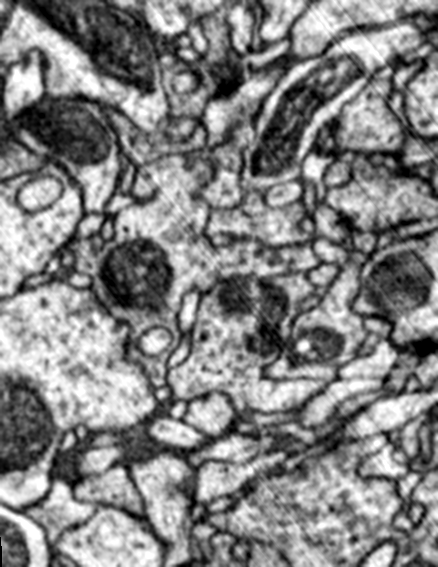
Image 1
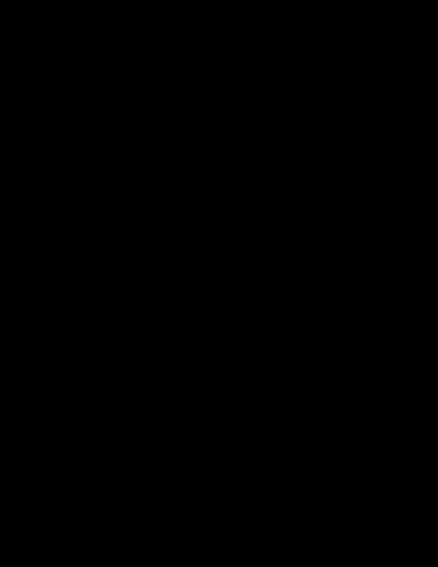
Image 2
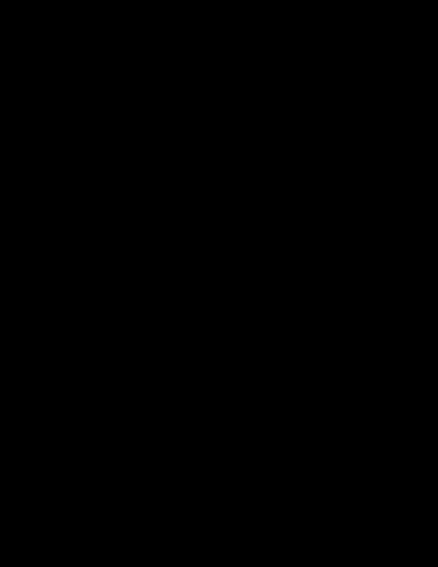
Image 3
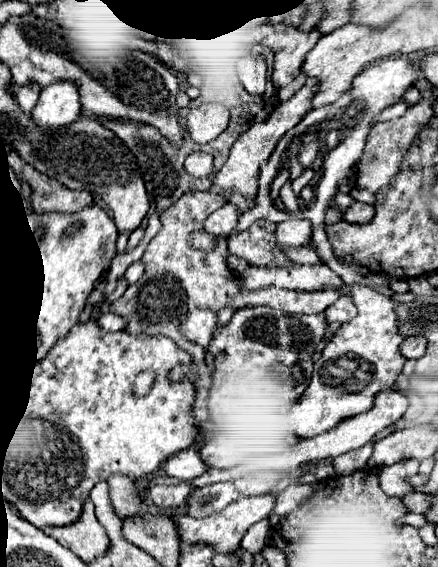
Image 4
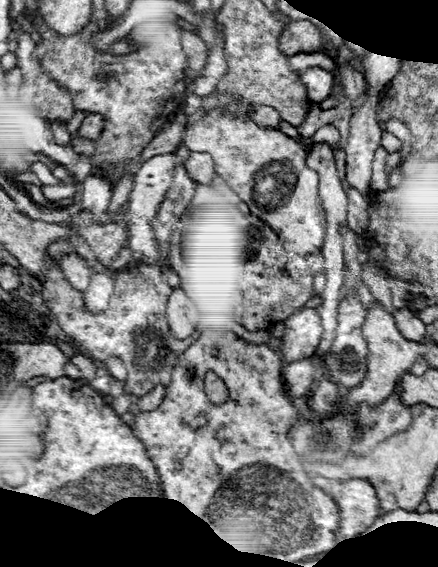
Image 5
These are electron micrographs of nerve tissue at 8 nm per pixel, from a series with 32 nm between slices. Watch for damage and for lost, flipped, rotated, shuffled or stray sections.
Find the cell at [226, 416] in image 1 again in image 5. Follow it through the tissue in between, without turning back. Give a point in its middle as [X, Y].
[301, 337]

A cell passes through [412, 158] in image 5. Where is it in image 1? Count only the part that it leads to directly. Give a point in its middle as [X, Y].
[406, 486]

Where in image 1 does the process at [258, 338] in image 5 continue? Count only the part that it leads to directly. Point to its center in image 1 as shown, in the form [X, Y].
[159, 252]

